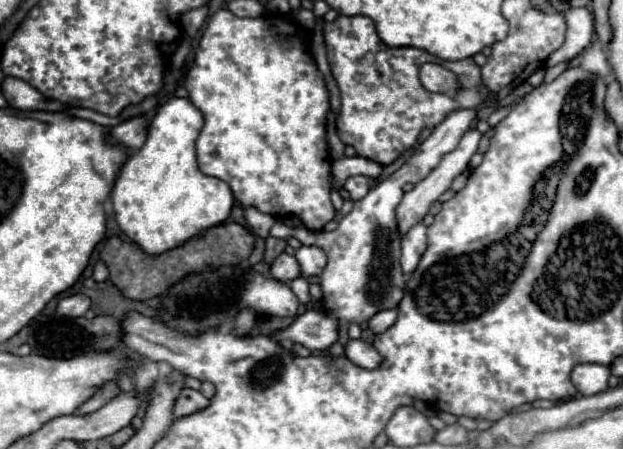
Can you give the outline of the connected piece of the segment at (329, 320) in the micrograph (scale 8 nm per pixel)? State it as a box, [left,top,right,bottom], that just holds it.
[272,310,340,350]

